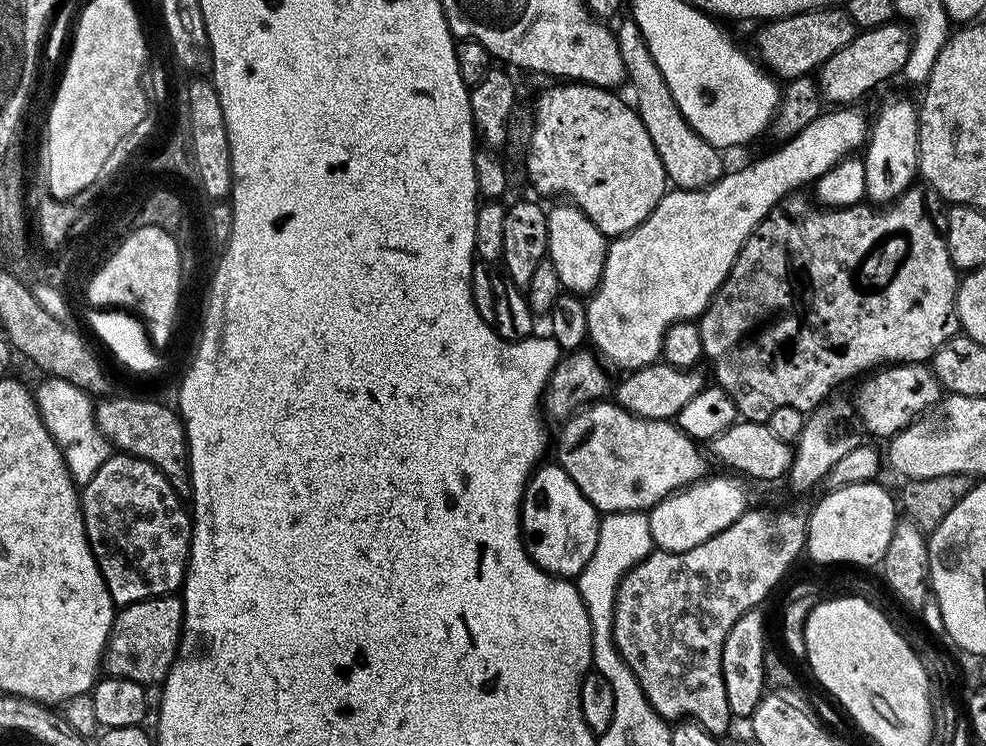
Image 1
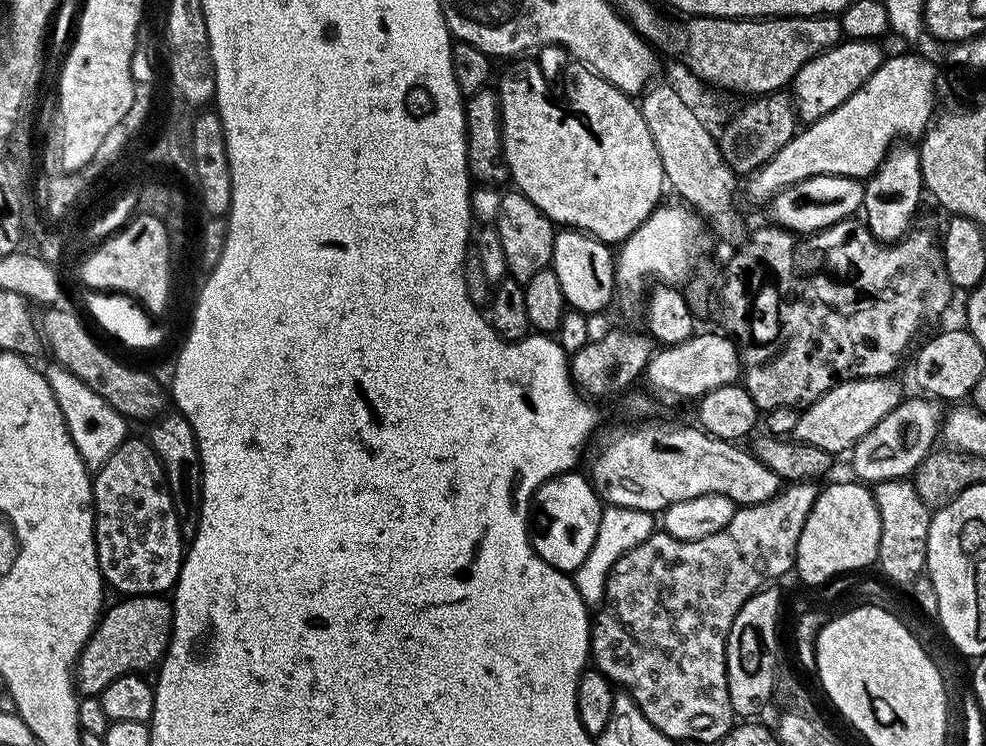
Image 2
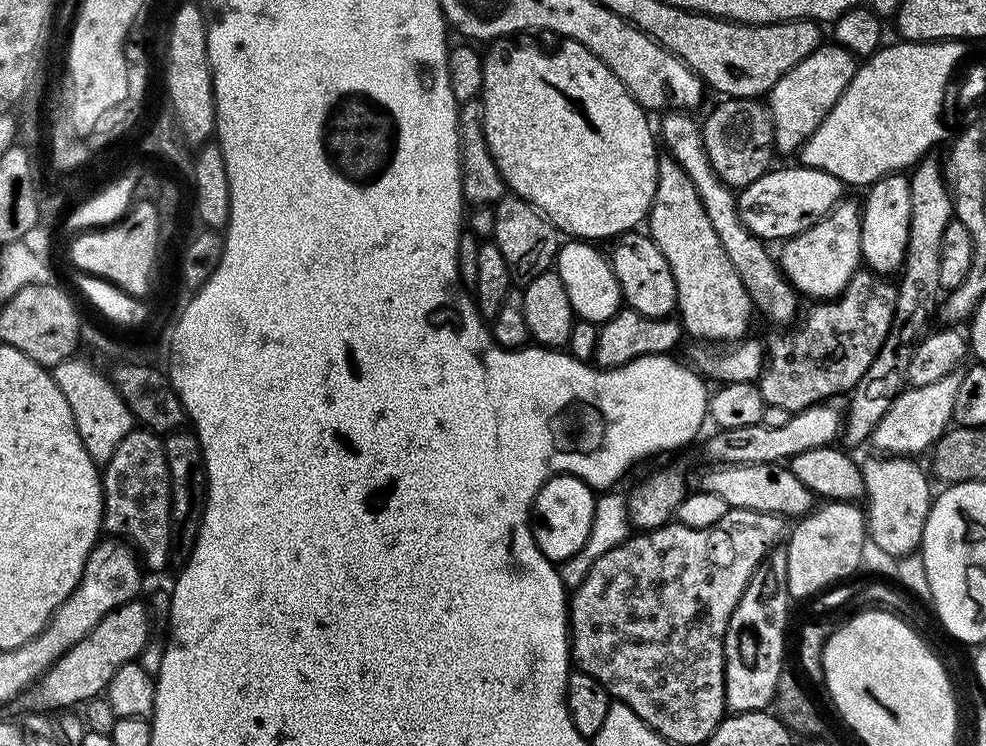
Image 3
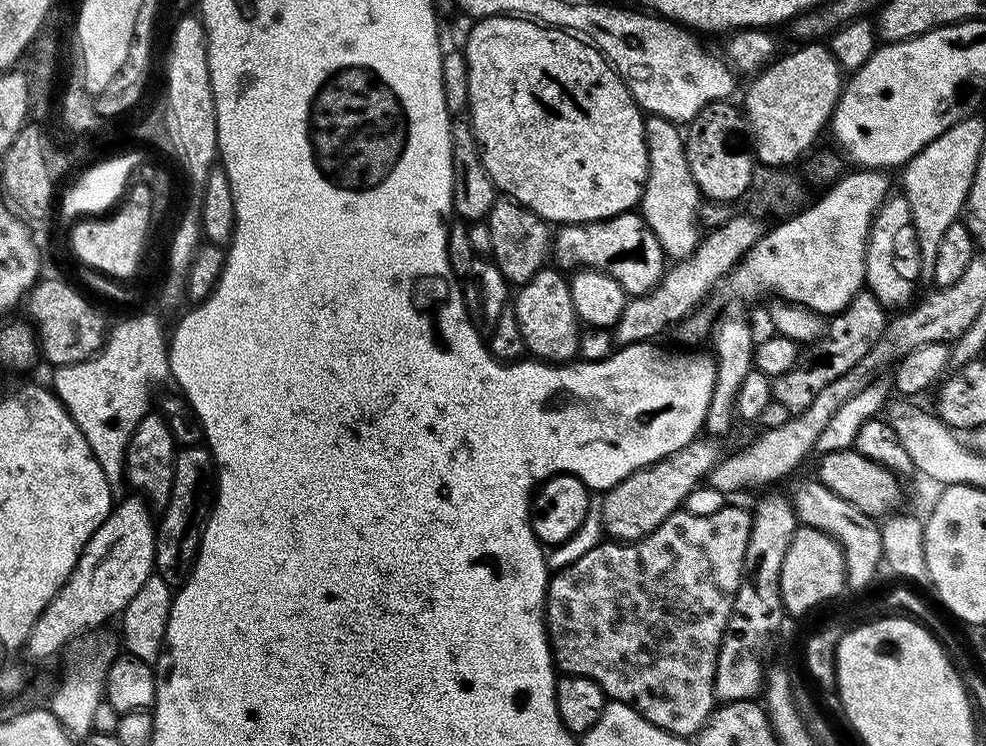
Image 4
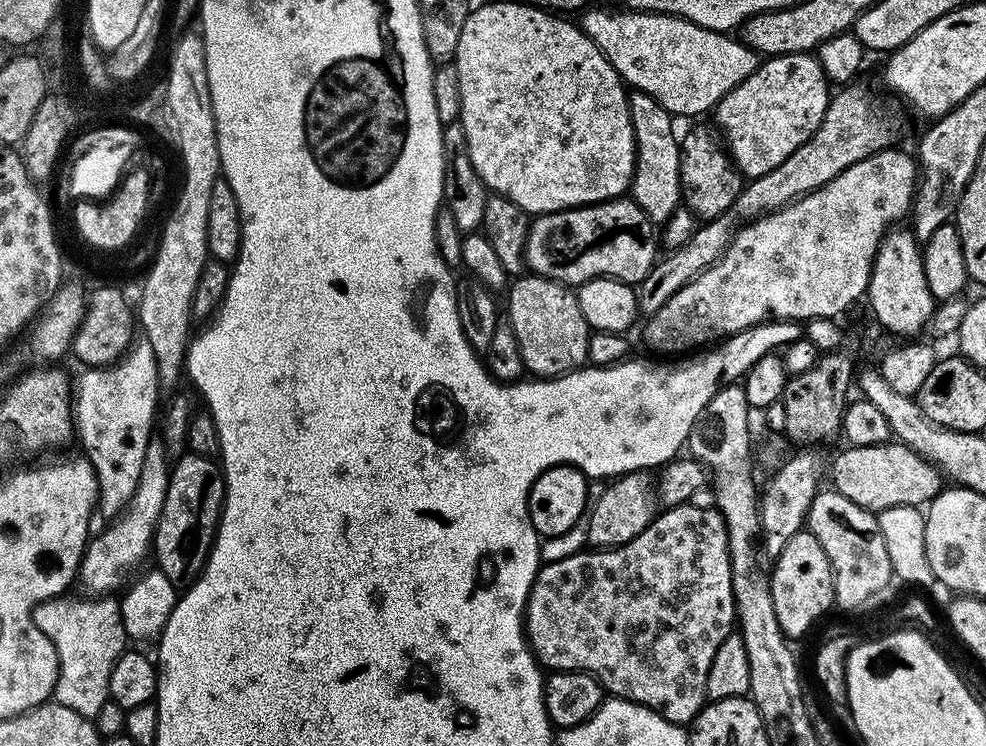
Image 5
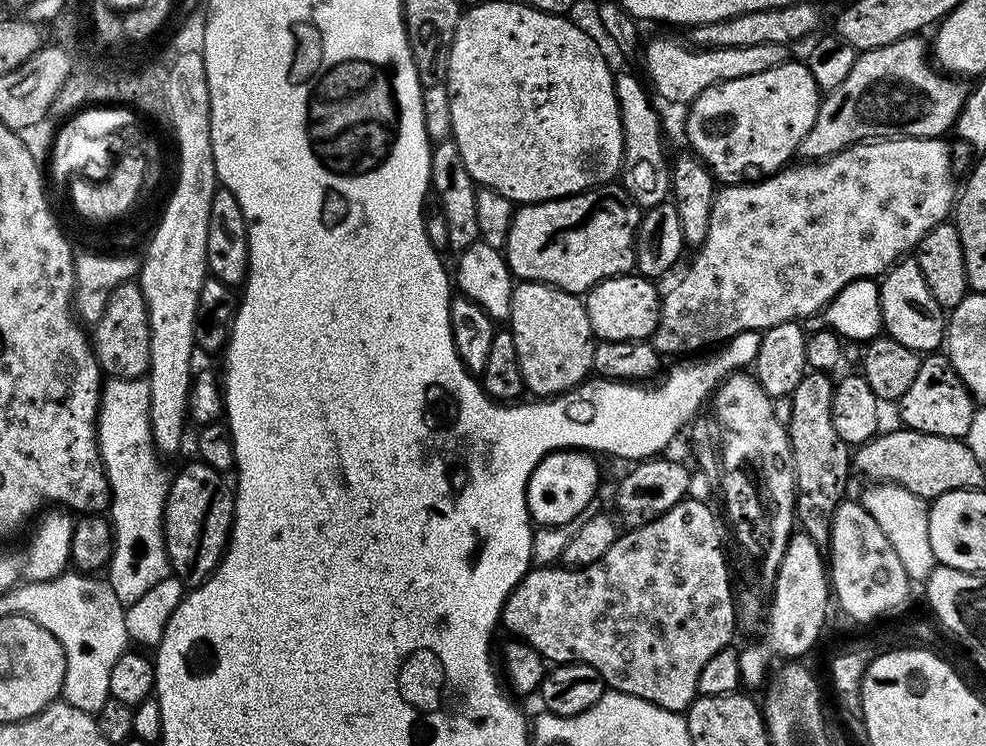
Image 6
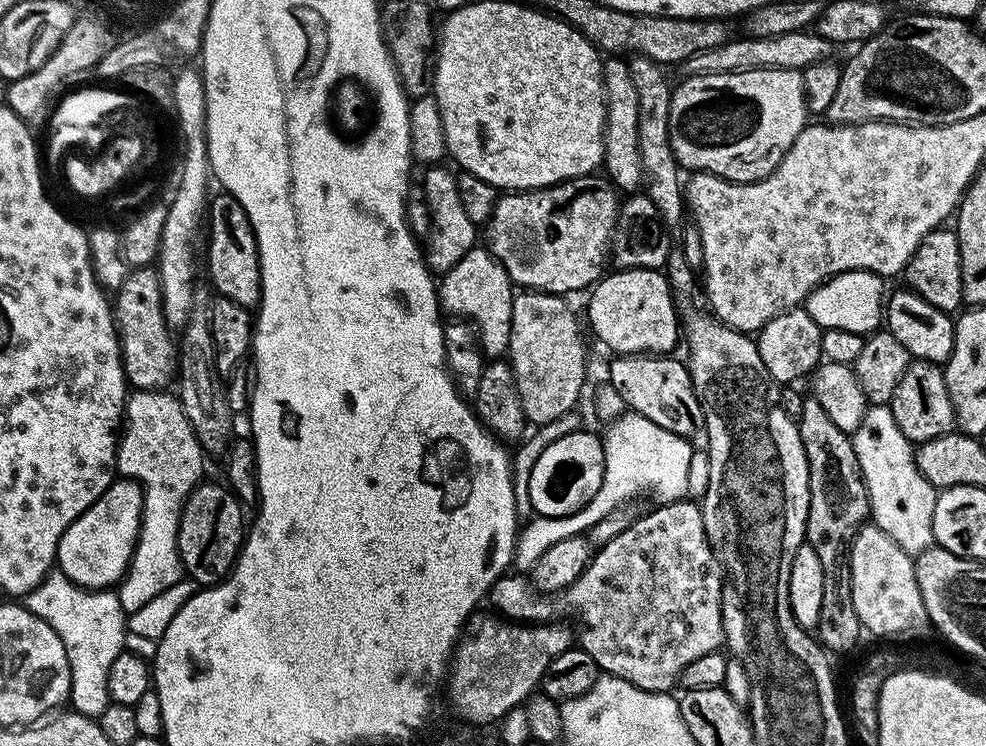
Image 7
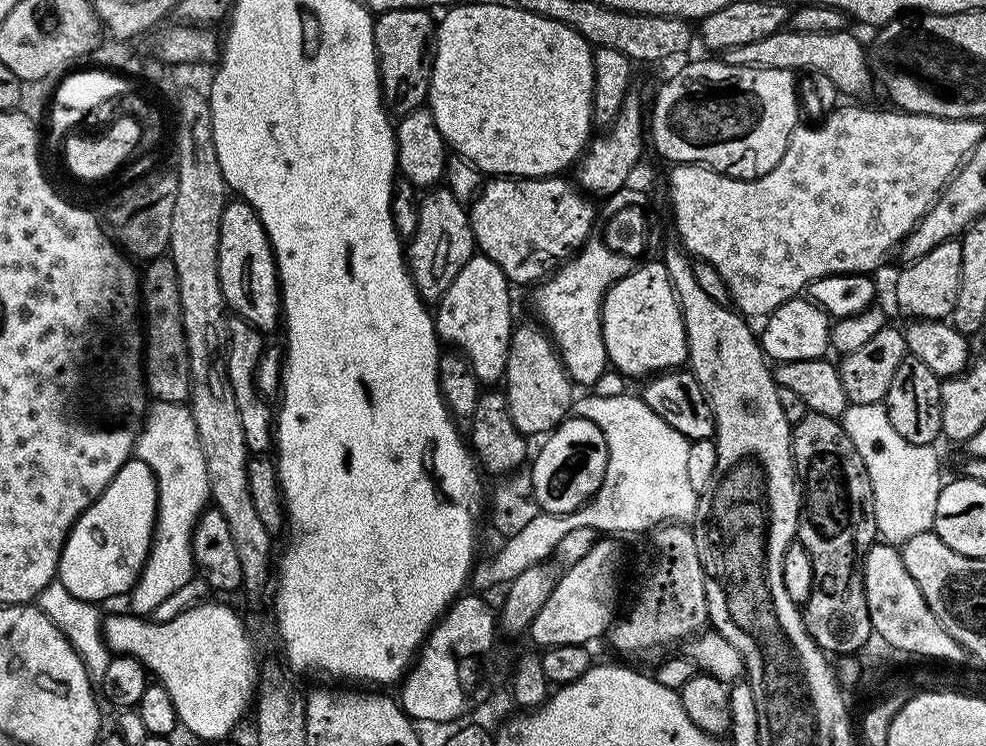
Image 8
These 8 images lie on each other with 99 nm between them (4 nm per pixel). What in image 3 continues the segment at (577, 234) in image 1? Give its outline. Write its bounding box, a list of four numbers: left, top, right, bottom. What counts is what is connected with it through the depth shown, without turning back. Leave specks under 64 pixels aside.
[554,238,622,325]

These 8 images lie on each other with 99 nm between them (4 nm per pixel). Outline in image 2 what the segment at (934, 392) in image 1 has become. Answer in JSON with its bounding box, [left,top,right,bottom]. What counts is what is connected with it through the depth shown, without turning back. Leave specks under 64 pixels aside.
[791,376,906,454]

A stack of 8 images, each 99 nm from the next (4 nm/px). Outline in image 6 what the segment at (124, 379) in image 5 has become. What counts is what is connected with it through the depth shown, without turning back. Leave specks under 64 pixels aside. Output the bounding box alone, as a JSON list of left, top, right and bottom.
[96,378,172,606]

